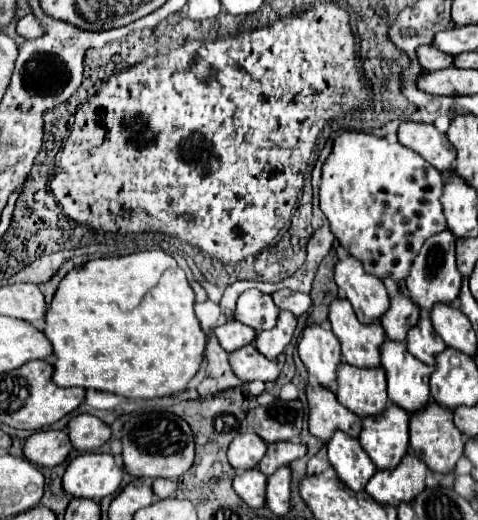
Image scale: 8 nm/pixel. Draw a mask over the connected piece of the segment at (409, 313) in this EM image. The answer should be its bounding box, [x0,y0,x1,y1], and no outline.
[381,292,419,342]

